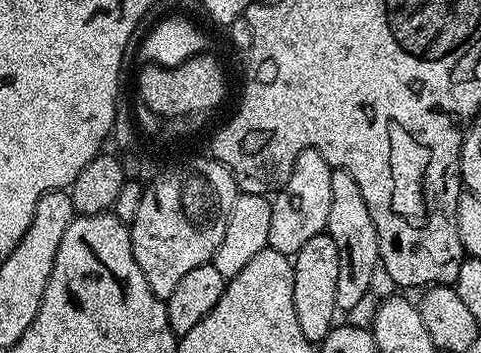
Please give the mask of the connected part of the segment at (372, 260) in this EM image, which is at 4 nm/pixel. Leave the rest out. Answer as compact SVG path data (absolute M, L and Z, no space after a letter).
M332 169L331 187L333 196L329 200L329 220L325 232L337 244L339 253L335 304L340 311L346 312L361 301L361 296L372 293L371 281L375 278L375 270L377 274L381 266L379 241L377 228L373 228L373 216L369 216L369 208L365 208L365 199L361 197L361 188L357 188L357 180L353 180L349 172Z

